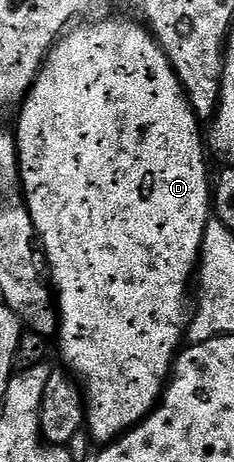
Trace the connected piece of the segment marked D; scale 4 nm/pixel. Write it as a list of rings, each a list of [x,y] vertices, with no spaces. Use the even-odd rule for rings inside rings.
[[[110,17],[107,21],[74,27],[79,29],[71,28],[46,56],[46,62],[42,64],[42,70],[38,72],[38,78],[34,80],[17,114],[18,170],[22,176],[26,210],[32,215],[34,230],[38,232],[48,262],[48,273],[52,278],[52,289],[56,294],[62,361],[67,365],[63,366],[77,378],[84,390],[85,428],[88,433],[90,429],[91,435],[101,443],[118,440],[145,419],[157,406],[168,384],[175,360],[184,345],[182,337],[184,341],[192,316],[191,306],[186,306],[186,296],[189,293],[191,296],[198,257],[202,253],[204,231],[206,224],[212,220],[212,173],[206,170],[205,153],[208,153],[208,149],[204,144],[204,129],[198,126],[201,125],[200,118],[194,113],[182,88],[182,81],[158,45],[158,40],[141,20],[133,20]]]

